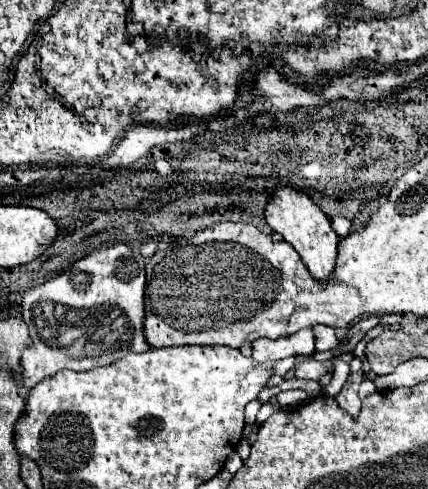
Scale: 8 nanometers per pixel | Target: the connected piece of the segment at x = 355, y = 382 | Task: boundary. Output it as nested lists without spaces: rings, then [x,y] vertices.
[[[354,356],[354,360],[350,362],[350,376],[346,380],[346,384],[342,386],[340,394],[336,396],[338,404],[342,410],[346,410],[352,418],[356,418],[360,414],[360,398],[358,398],[358,386],[364,378],[362,374],[362,360],[358,356]]]

